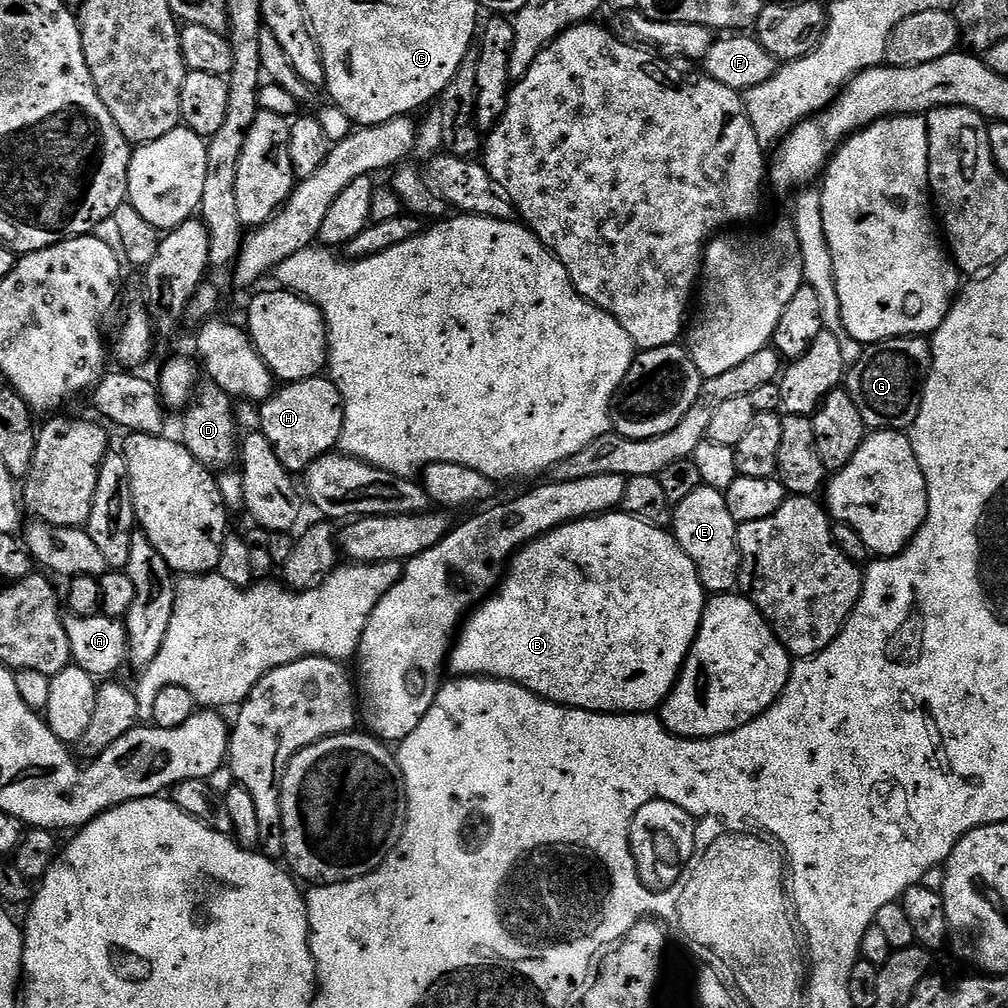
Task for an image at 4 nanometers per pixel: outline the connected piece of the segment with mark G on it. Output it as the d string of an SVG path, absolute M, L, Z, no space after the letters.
M896 336L892 340L883 340L877 344L867 345L863 349L864 352L856 360L856 365L851 365L850 371L846 376L846 387L848 393L854 398L854 402L858 406L858 410L862 414L865 425L872 430L908 430L911 429L912 424L918 418L918 410L922 410L922 394L924 393L924 384L928 380L928 375L932 369L932 345L923 336Z

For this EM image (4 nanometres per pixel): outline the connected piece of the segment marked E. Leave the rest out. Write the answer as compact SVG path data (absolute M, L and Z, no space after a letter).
M701 486L674 506L670 528L682 550L694 562L705 589L712 594L728 594L740 580L740 547L736 541L738 525L734 518L730 518L723 491L719 487L708 487Z

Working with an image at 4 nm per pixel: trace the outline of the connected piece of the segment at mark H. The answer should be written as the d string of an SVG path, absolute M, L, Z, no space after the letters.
M329 377L291 381L261 403L258 422L261 432L275 446L279 461L289 472L303 473L318 456L335 449L345 424L344 399Z

